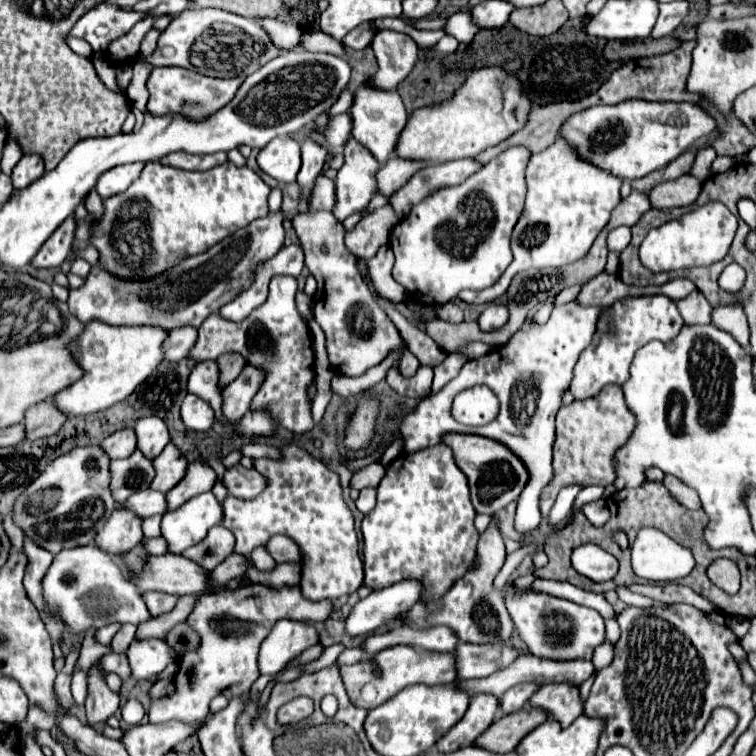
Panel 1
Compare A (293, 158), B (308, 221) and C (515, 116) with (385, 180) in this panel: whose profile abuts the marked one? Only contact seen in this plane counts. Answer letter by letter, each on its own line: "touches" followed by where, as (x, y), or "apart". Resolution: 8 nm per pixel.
A: apart
B: apart
C: touches (410, 159)

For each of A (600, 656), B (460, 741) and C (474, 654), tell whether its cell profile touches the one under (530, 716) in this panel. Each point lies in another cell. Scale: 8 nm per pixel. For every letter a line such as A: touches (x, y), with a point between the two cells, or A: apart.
A: apart
B: touches (485, 730)
C: apart

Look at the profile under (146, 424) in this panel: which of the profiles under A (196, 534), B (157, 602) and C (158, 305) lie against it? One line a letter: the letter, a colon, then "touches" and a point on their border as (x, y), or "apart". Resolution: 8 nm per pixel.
A: apart
B: apart
C: apart

